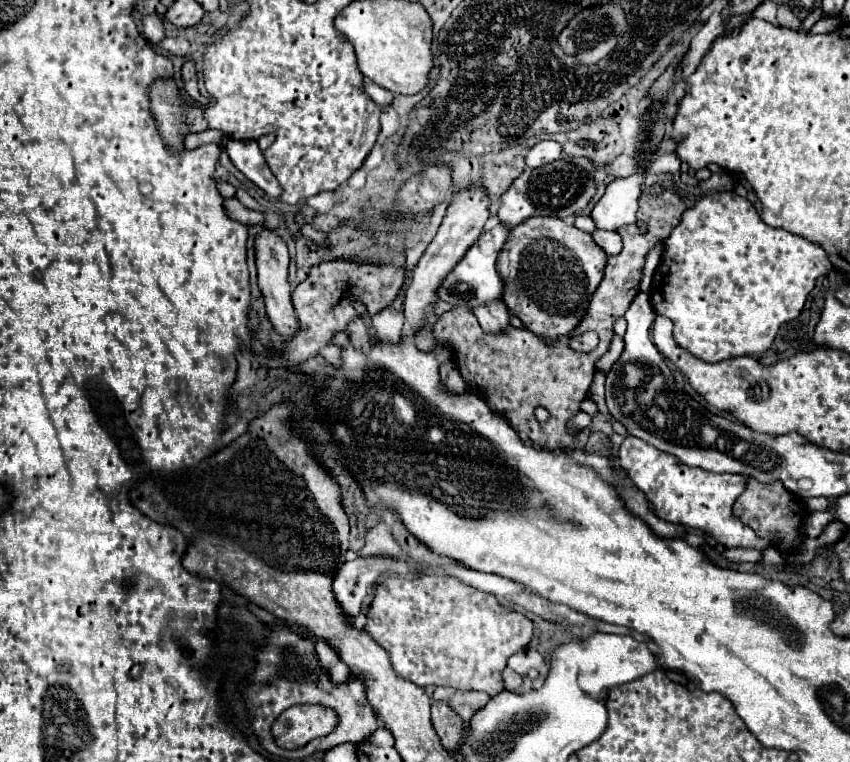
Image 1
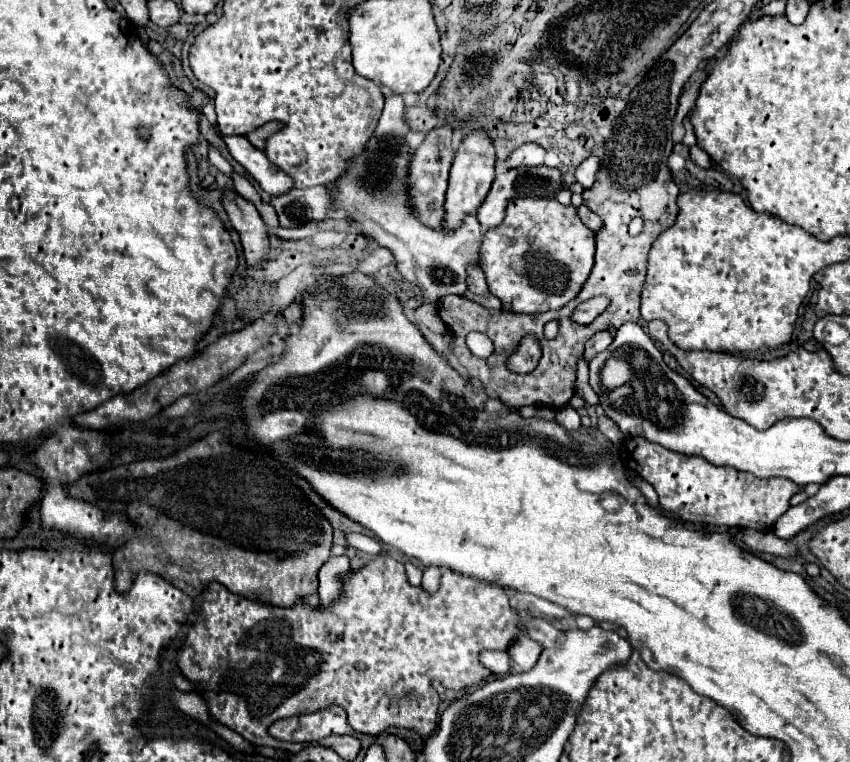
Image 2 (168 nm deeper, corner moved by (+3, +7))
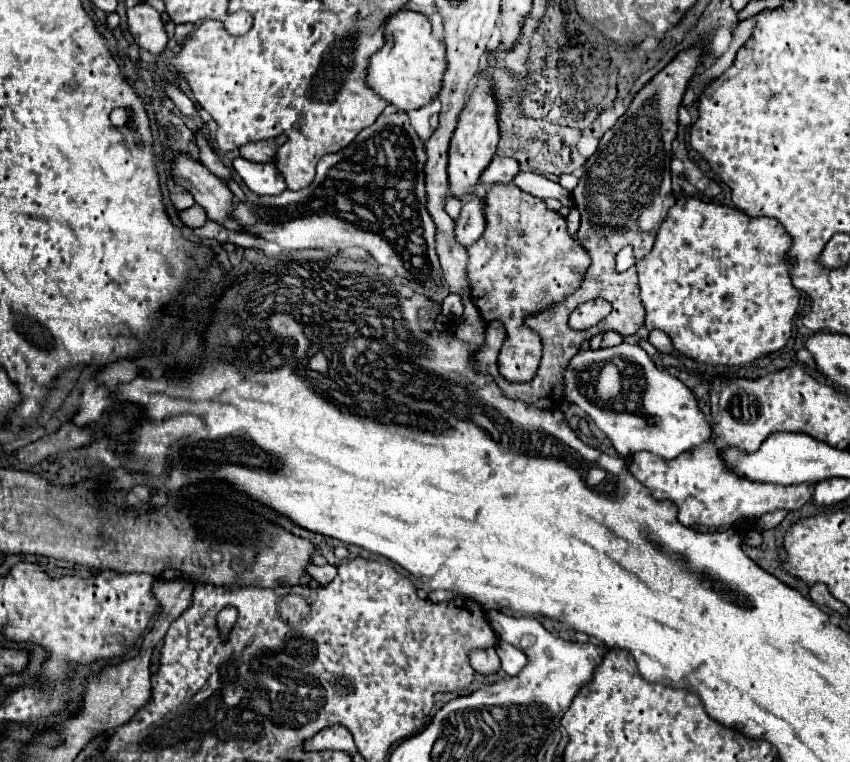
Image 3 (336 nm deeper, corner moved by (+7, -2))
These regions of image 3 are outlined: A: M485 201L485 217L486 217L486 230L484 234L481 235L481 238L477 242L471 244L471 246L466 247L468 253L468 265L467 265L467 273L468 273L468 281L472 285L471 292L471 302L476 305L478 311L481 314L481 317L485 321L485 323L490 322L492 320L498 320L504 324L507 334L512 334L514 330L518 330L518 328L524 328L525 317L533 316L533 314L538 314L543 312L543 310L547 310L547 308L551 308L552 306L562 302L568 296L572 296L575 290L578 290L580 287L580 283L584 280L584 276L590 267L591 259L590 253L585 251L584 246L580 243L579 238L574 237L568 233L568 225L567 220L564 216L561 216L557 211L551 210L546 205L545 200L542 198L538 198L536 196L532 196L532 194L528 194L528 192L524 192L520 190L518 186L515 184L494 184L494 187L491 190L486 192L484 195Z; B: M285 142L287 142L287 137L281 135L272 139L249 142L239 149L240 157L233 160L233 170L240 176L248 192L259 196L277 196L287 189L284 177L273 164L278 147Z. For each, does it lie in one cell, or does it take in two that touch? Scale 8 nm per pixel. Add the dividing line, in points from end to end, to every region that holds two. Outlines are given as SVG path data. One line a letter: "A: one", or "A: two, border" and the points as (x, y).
A: one
B: two, border (240, 157), (257, 162), (272, 162)

